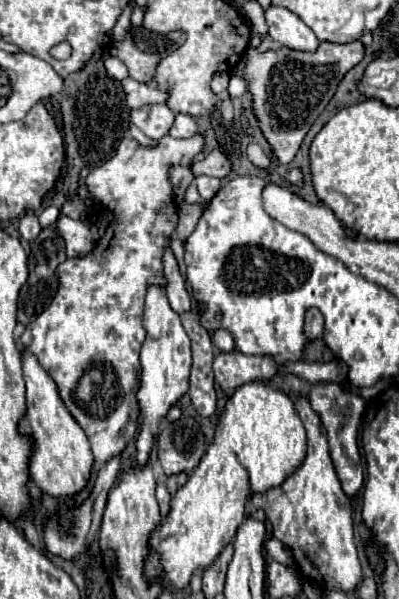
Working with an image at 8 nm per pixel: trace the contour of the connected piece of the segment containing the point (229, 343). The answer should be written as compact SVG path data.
M216 330L212 334L212 342L220 352L232 352L236 348L234 344L234 336L228 330Z

